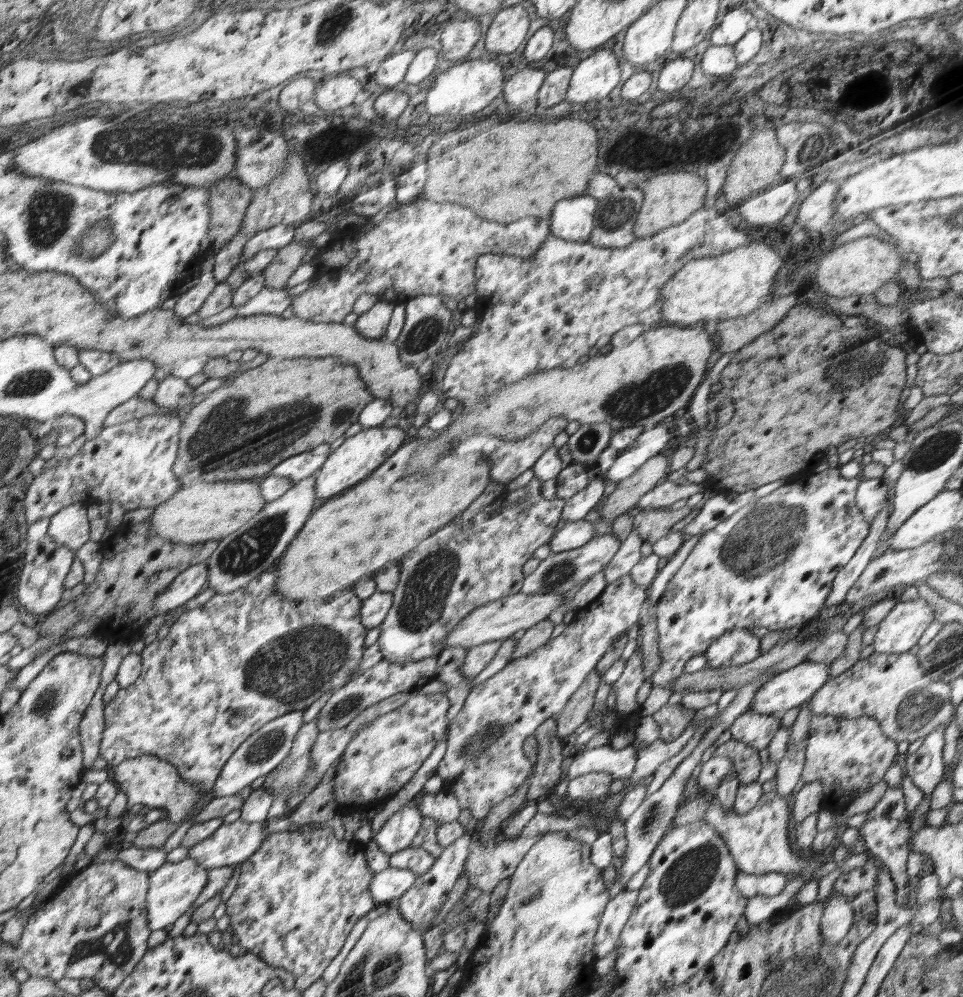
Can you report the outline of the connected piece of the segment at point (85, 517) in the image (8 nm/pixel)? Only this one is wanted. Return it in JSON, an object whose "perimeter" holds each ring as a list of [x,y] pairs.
{"perimeter":[[[84,502],[58,512],[51,520],[48,534],[72,550],[80,551],[92,539],[89,507],[90,504]]]}

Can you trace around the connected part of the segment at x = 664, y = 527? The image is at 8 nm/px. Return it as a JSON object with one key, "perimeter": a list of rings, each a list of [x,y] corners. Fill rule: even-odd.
{"perimeter":[[[687,505],[678,510],[667,508],[646,508],[634,512],[634,526],[636,533],[642,537],[642,542],[649,542],[651,545],[660,537],[668,534],[671,528],[684,519],[692,508]]]}

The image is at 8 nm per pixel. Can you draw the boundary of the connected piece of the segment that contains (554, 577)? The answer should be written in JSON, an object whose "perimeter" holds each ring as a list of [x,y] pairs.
{"perimeter":[[[602,534],[594,536],[590,542],[574,550],[560,552],[558,554],[550,553],[549,556],[541,560],[536,570],[524,577],[521,590],[524,594],[546,594],[546,593],[566,593],[567,590],[574,588],[580,582],[587,582],[597,572],[604,570],[611,558],[616,554],[620,540],[611,534]]]}

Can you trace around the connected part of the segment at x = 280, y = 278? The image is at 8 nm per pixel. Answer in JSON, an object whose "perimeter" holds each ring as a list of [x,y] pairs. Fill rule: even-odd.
{"perimeter":[[[294,241],[278,249],[278,254],[262,272],[265,277],[265,288],[285,287],[288,278],[301,266],[302,258],[313,245],[313,241]]]}

